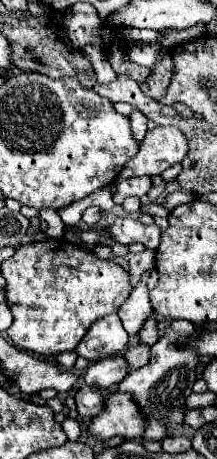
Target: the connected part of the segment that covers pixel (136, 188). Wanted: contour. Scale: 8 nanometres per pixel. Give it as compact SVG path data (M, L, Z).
M118 177L116 185L118 185L118 191L114 195L114 203L120 205L124 201L124 197L128 197L128 195L144 197L152 187L152 179L150 177L132 177L132 179Z

